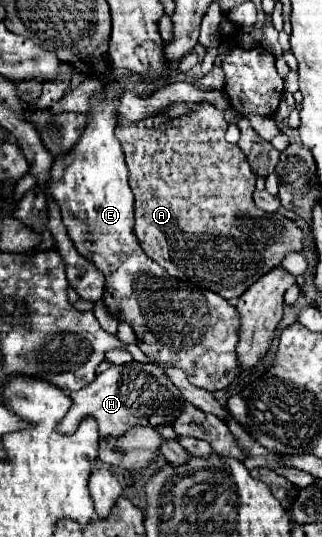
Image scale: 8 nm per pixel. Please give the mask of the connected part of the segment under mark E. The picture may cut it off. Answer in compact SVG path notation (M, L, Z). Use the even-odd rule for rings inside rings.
M106 93L92 99L88 127L84 129L76 147L62 159L52 165L50 171L50 193L54 201L60 205L64 225L68 229L74 247L82 257L92 261L100 273L104 273L104 307L108 313L120 321L126 321L136 337L138 347L146 353L150 363L160 367L180 367L188 375L188 381L206 391L218 391L228 387L234 377L240 373L238 359L236 359L236 343L238 343L238 311L236 307L228 305L226 299L220 295L206 291L206 289L188 289L178 279L170 277L156 261L152 261L136 241L132 233L134 225L134 195L128 185L128 169L124 163L124 153L120 141L114 135L116 129L116 109L118 101L114 99L112 105L106 101Z

